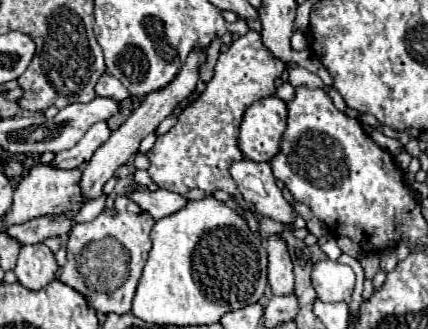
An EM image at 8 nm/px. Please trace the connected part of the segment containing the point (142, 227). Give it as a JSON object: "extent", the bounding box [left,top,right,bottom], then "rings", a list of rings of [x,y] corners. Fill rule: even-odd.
{"extent":[61,197,153,313],"rings":[[[117,197],[113,209],[105,209],[99,217],[89,223],[73,225],[67,243],[67,259],[77,259],[77,271],[75,267],[71,271],[65,269],[61,273],[61,279],[81,291],[99,313],[129,313],[143,265],[151,249],[149,233],[153,229],[153,223],[153,217],[143,211],[137,203],[127,197]],[[75,273],[79,275],[79,279],[73,279]]]}

